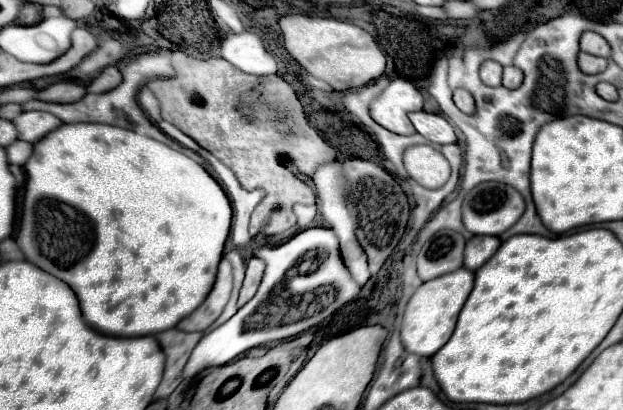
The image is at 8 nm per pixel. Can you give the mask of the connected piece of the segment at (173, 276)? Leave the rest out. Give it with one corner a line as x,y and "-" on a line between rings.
65,123
35,143
33,155
25,163
25,173
27,173
25,203
23,203
23,221
21,221
21,231
17,235
17,245
19,249
23,249
27,261
35,263
43,271
65,281
75,291
83,311
83,319
91,329
117,337
157,335
165,329
177,327
177,323
185,319
189,313
193,313
213,289
217,277
217,265
221,261
223,247
231,227
231,205
223,189
217,185
217,181
187,155
129,129
103,123
73,123
73,125

